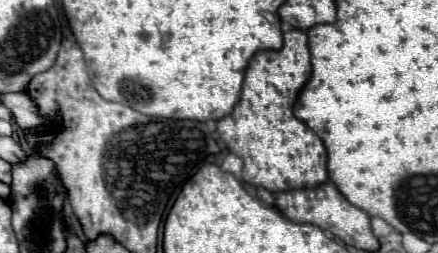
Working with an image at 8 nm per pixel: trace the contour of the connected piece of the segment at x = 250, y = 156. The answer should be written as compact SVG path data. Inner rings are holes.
M302 30L284 32L284 44L280 50L260 50L248 62L240 102L232 114L216 122L216 130L228 150L244 162L244 182L262 186L270 192L282 192L306 186L314 188L328 180L328 154L322 140L292 112L292 106L308 82L308 76L308 38Z

